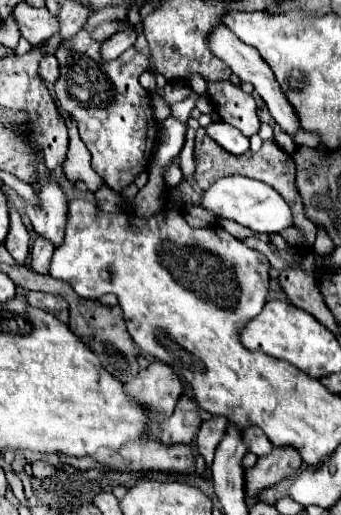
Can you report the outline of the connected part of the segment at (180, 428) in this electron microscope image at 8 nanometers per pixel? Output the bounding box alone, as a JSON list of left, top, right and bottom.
[160,397,200,445]

